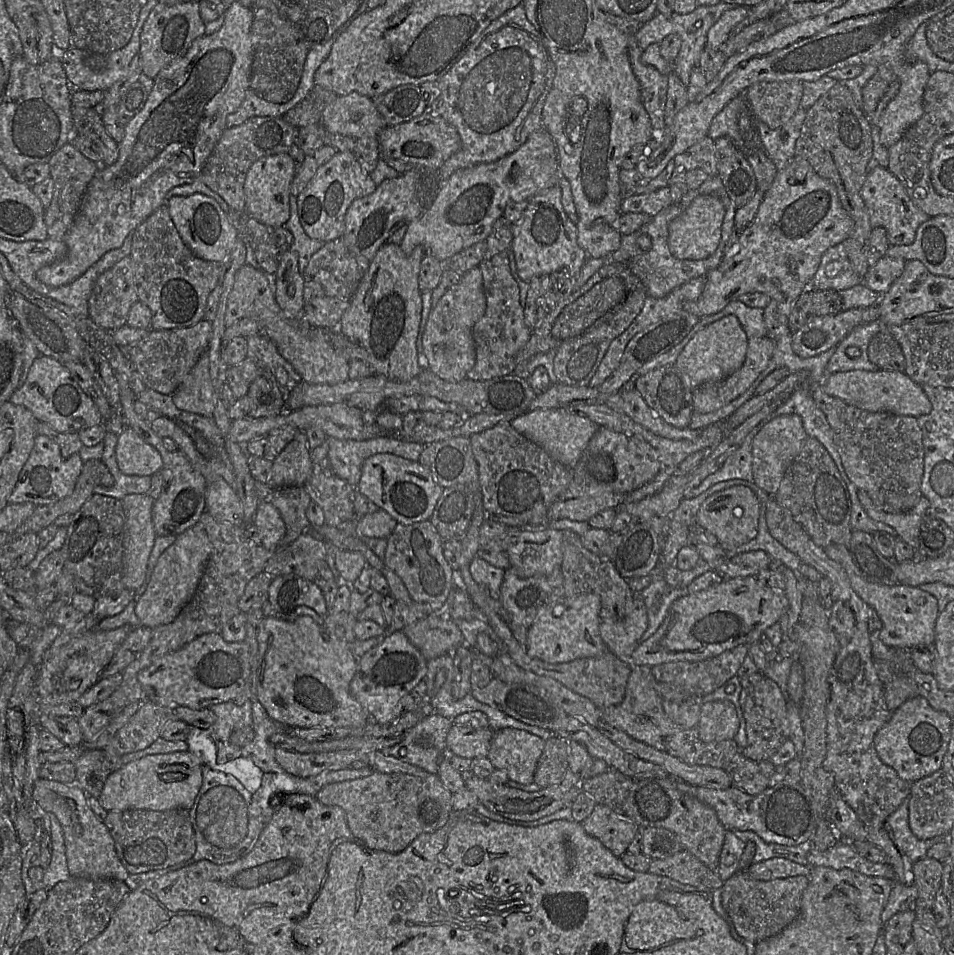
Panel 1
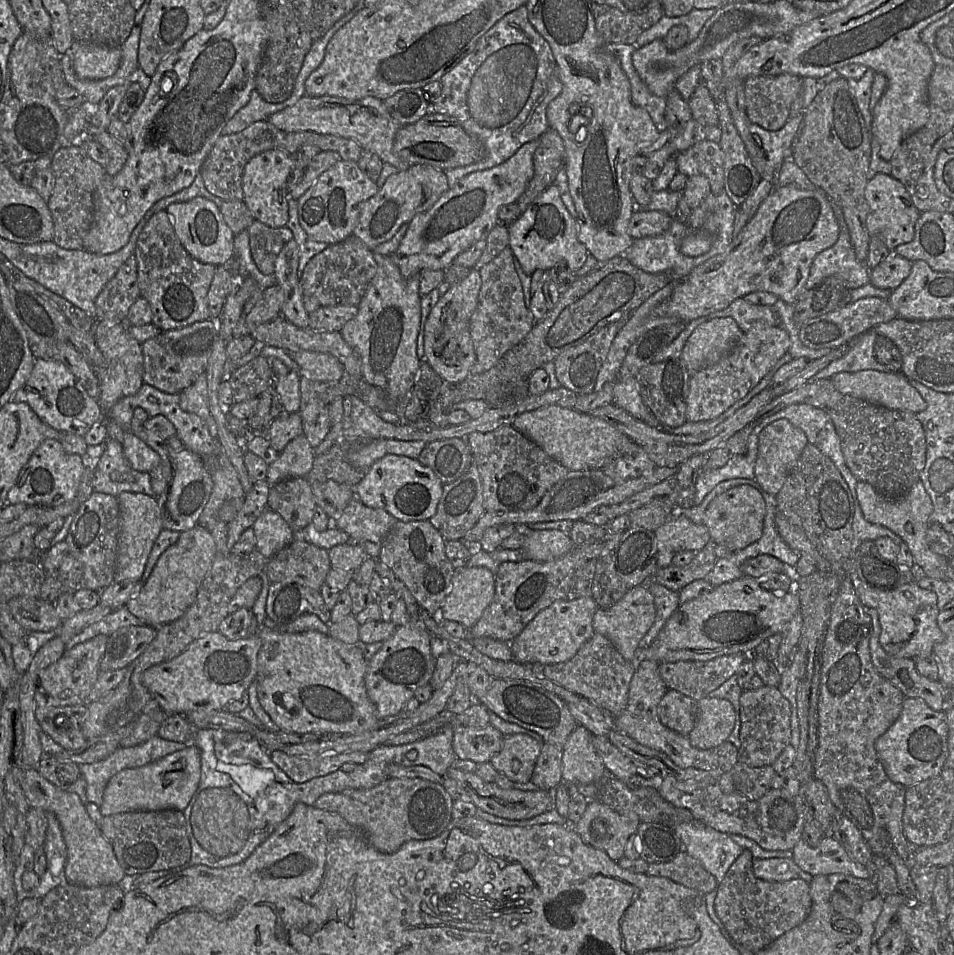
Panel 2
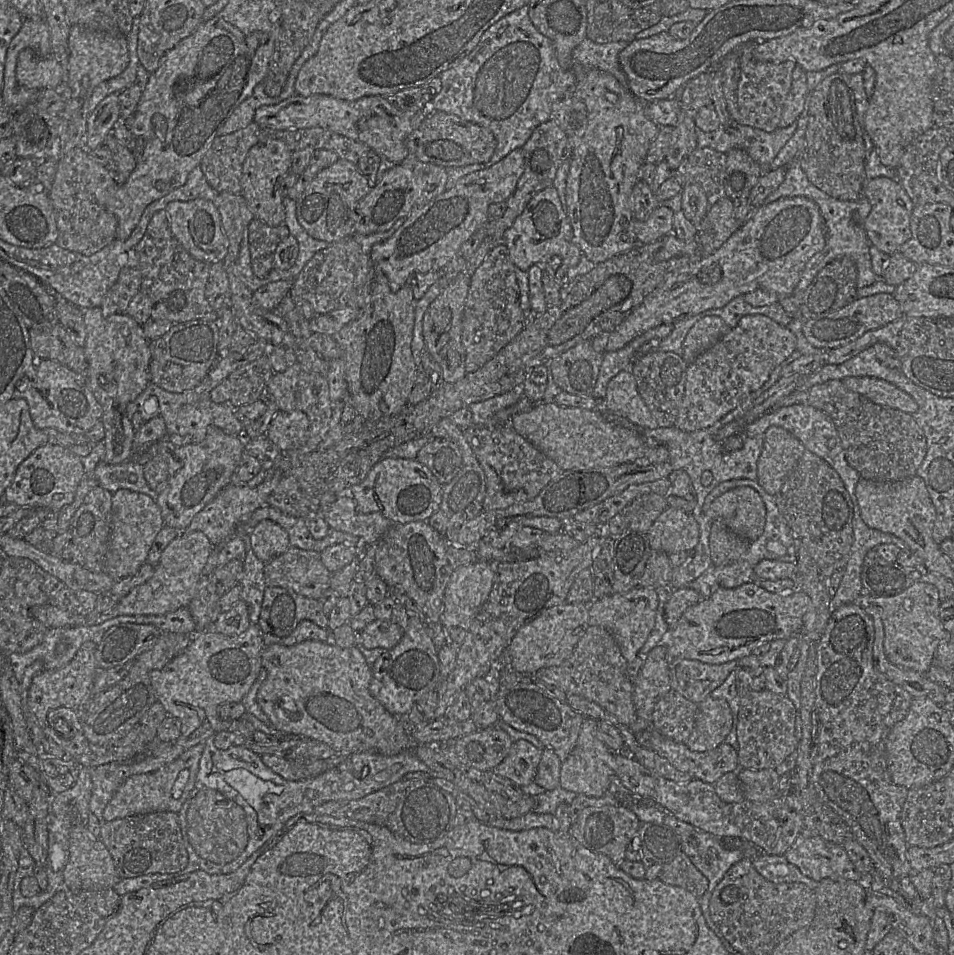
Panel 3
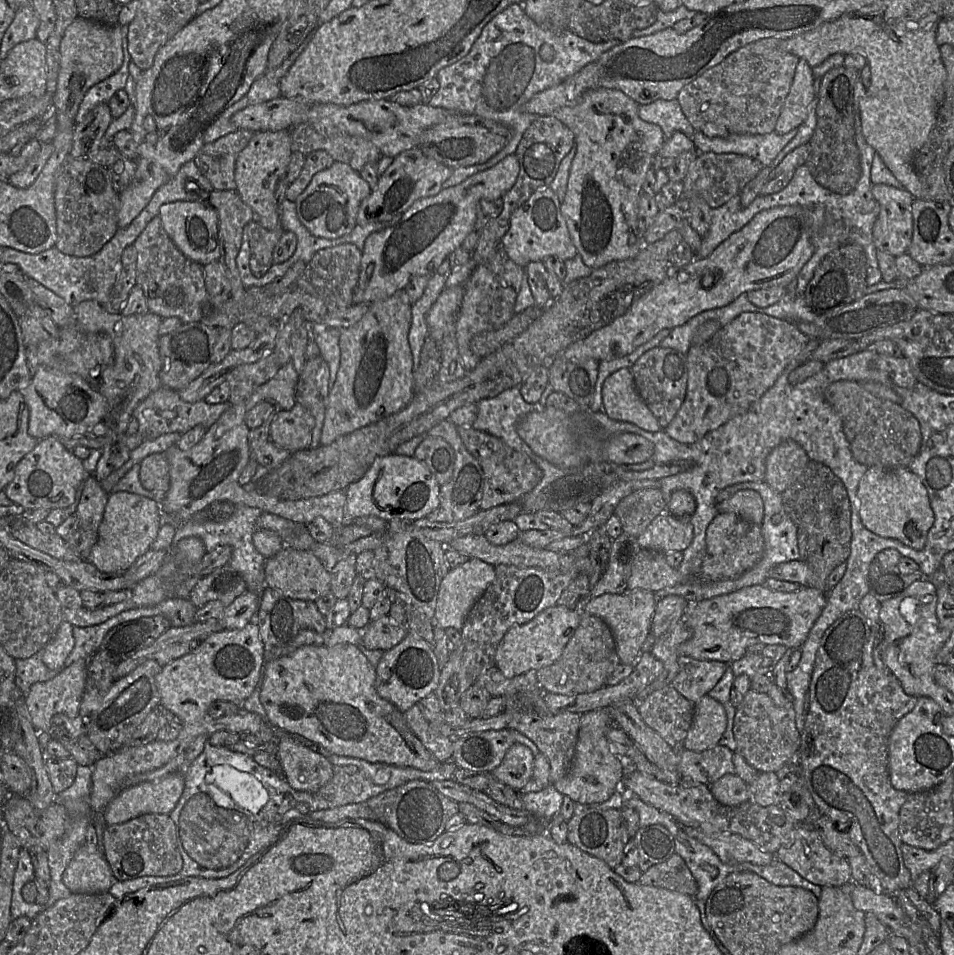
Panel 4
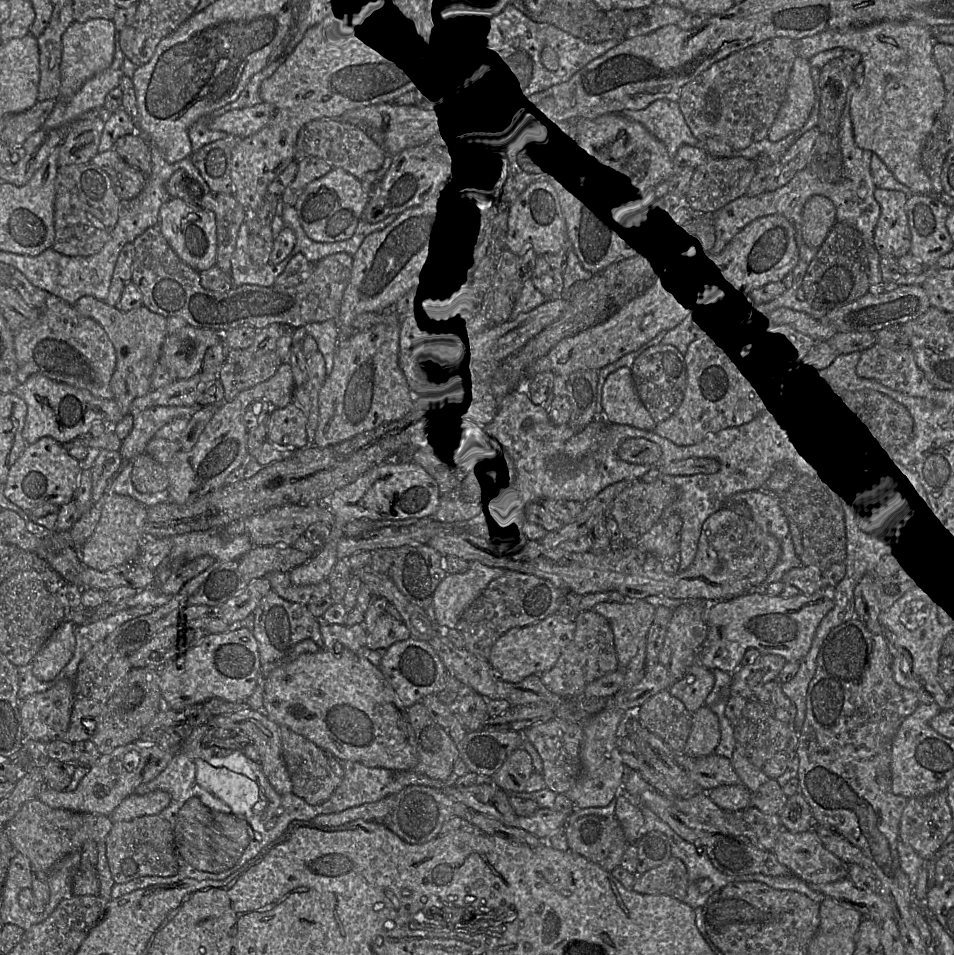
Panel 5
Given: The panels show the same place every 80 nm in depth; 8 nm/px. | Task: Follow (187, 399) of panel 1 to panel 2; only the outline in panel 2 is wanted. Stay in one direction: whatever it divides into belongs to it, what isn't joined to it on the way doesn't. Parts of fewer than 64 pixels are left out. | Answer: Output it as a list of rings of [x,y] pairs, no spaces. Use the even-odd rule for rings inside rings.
[[[205,372],[187,388],[179,393],[179,406],[182,410],[197,414],[207,425],[212,437],[217,439],[217,426],[210,413],[207,398],[207,380]]]

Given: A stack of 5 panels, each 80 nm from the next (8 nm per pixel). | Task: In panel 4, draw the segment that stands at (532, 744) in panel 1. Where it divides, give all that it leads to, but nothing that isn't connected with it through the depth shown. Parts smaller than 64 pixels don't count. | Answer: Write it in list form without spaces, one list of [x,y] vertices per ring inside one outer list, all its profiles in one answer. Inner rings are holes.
[[[516,742],[491,773],[498,781],[520,790],[533,777],[534,760],[532,751],[526,745]]]

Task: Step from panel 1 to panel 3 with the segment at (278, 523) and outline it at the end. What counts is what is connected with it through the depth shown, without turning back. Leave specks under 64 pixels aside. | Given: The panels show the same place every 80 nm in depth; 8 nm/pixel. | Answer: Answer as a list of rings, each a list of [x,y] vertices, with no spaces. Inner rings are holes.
[[[264,519],[252,529],[251,546],[257,557],[267,563],[287,551],[289,535],[278,523]]]

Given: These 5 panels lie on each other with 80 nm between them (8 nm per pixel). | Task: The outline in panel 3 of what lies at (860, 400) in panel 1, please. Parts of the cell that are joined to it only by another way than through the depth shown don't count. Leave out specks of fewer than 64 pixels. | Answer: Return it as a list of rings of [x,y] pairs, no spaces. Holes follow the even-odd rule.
[[[846,377],[840,380],[843,385],[870,401],[913,414],[918,410],[916,401],[894,384],[872,377]]]

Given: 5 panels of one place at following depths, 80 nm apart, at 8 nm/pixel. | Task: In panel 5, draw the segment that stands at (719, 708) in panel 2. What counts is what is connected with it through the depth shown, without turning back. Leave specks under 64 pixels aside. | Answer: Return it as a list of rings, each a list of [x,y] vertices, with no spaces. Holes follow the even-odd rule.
[[[704,704],[693,714],[692,728],[684,752],[692,758],[709,756],[715,752],[720,735],[717,713]]]

